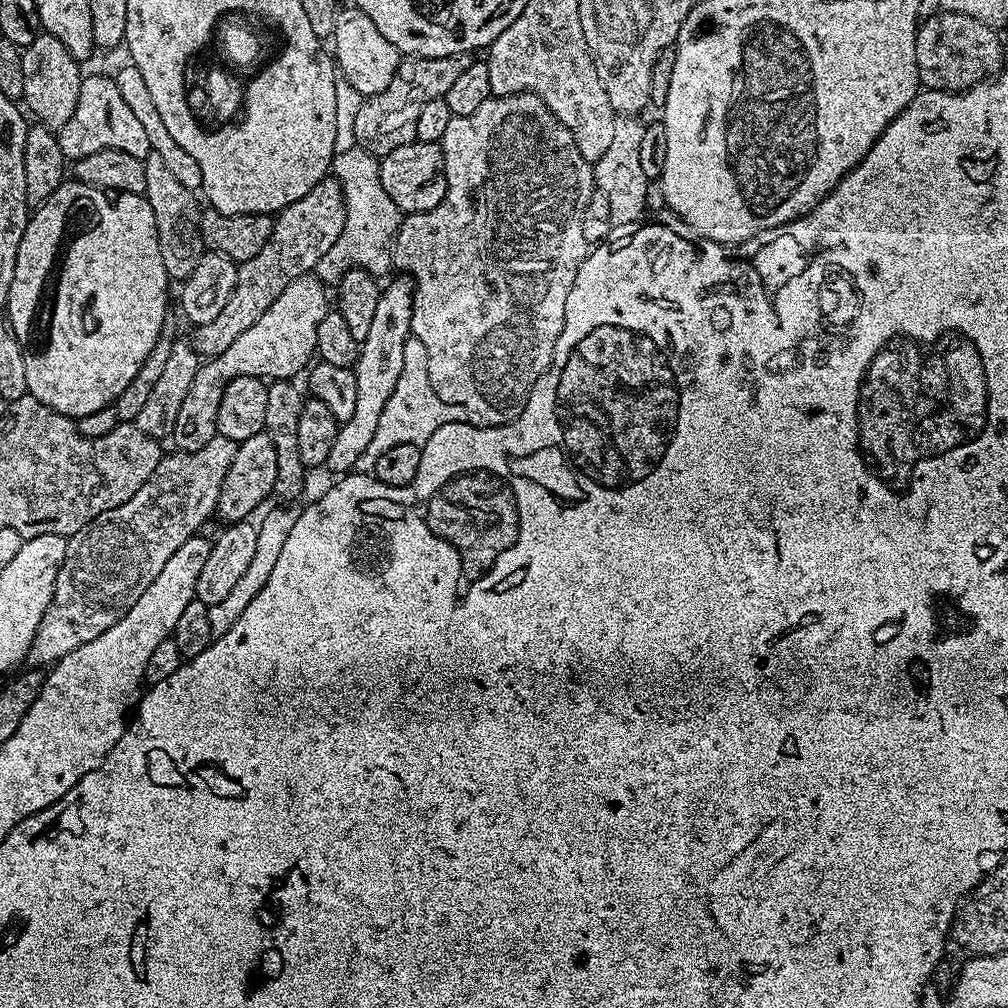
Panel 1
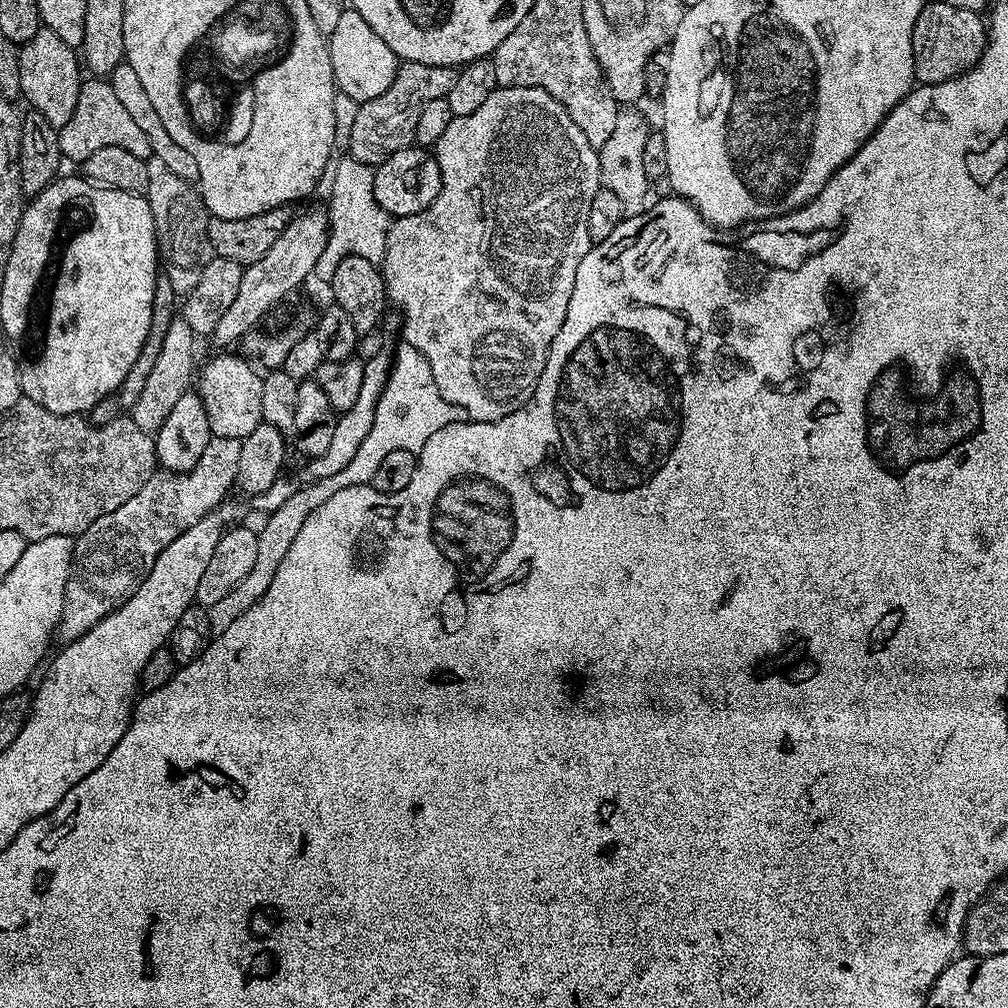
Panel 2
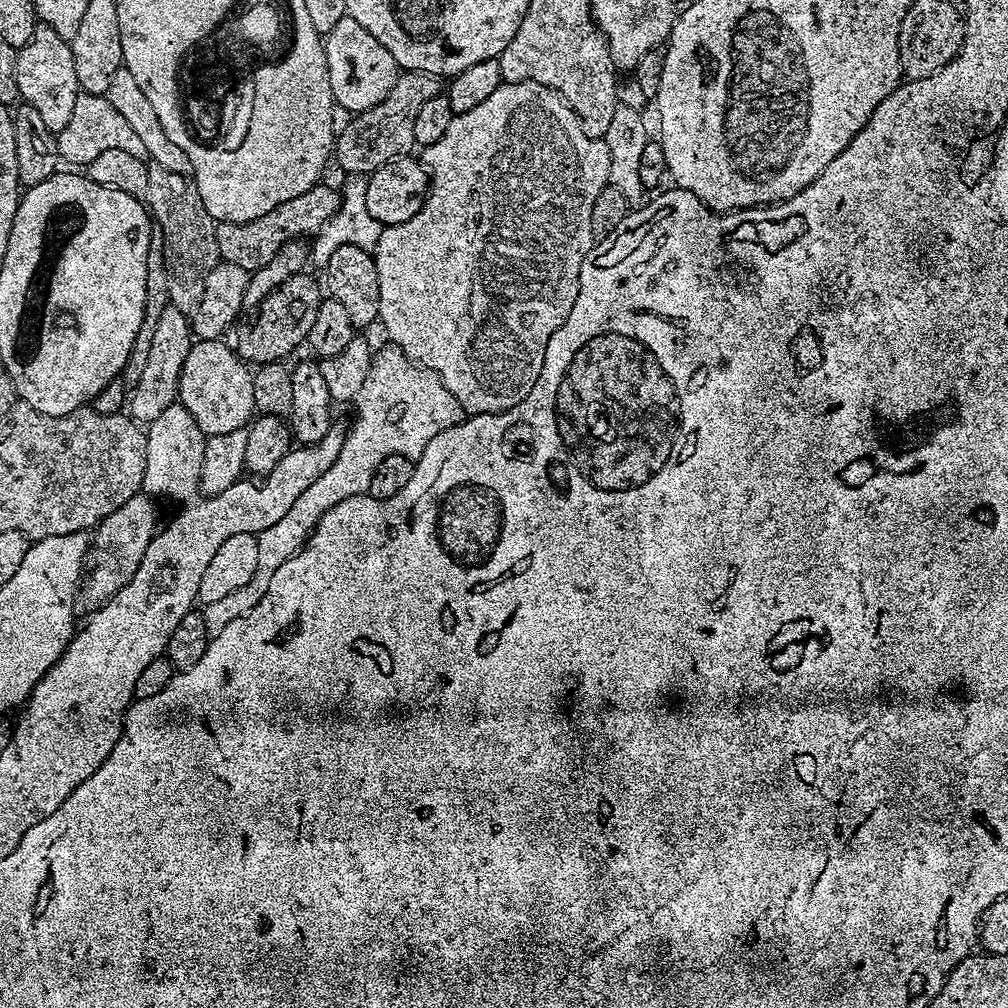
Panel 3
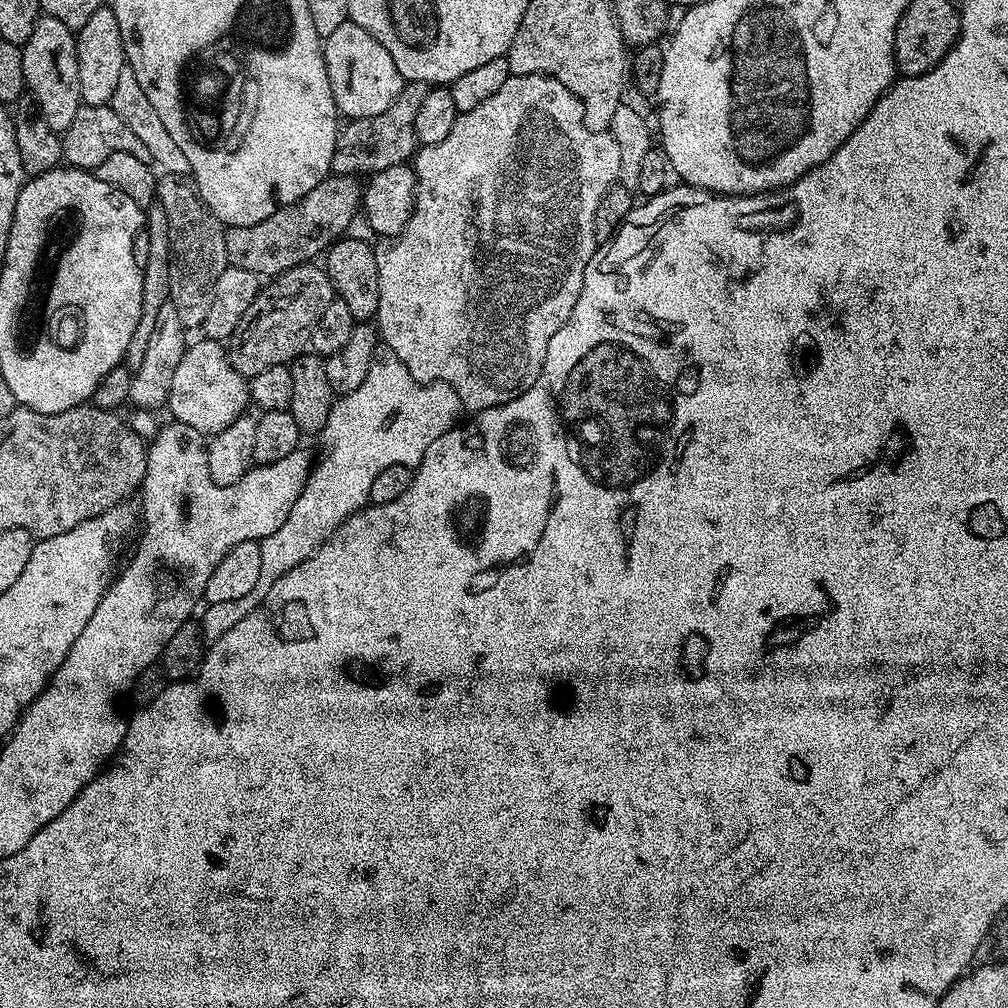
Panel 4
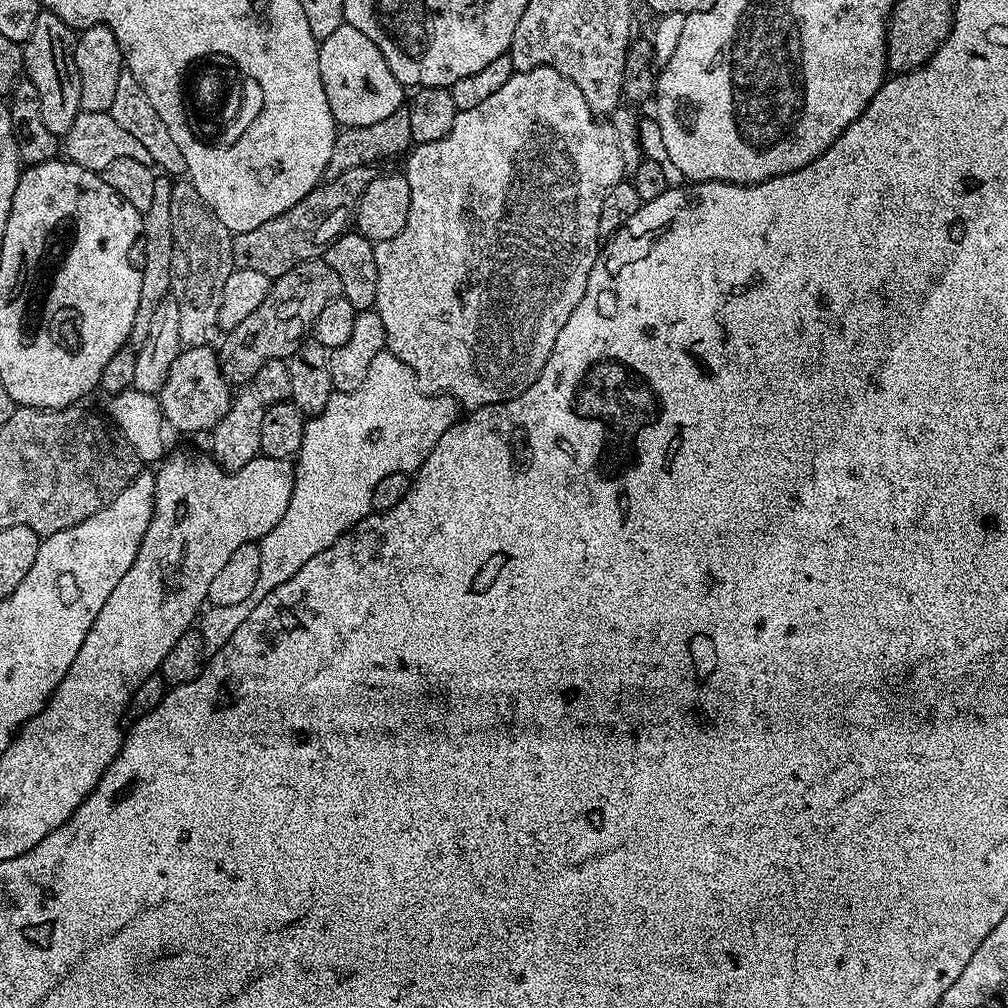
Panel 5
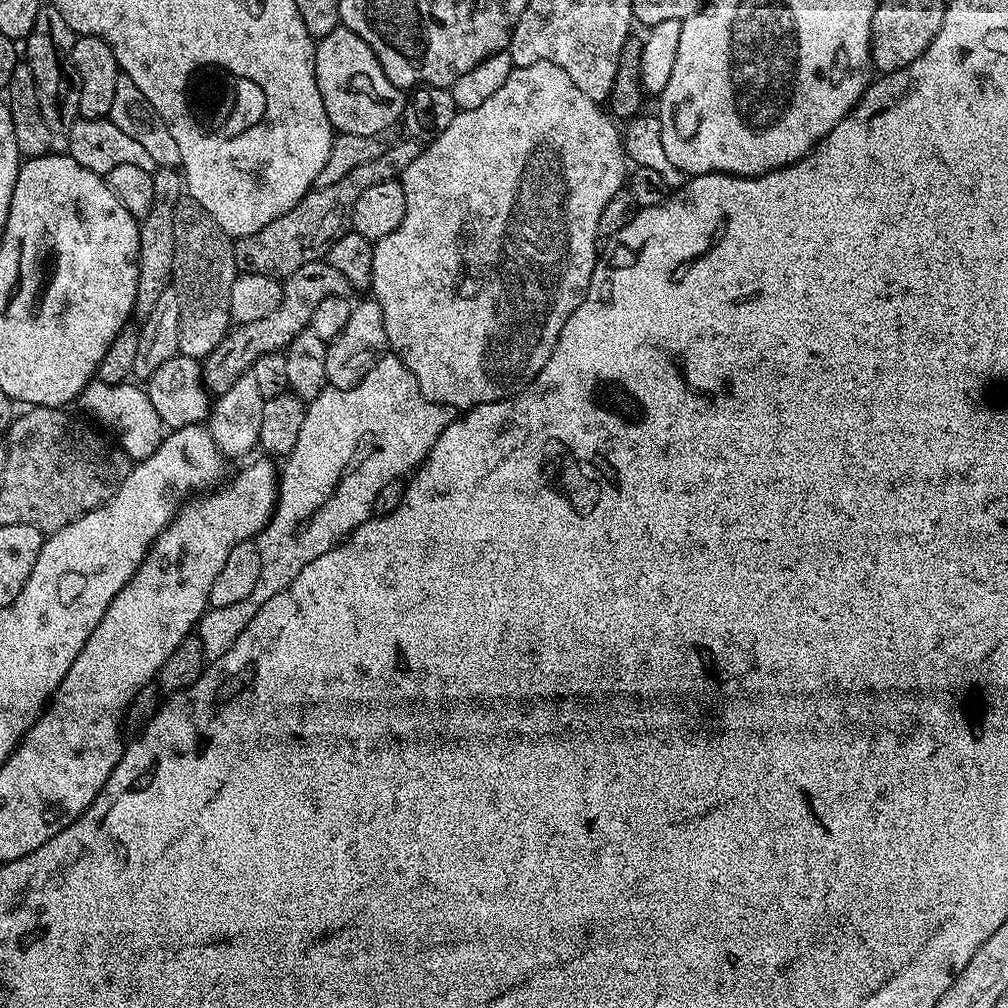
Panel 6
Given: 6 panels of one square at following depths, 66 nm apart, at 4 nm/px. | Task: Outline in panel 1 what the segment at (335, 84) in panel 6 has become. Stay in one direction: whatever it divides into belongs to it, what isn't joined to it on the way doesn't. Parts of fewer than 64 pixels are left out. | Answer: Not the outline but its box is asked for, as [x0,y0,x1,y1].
[330,6,402,98]

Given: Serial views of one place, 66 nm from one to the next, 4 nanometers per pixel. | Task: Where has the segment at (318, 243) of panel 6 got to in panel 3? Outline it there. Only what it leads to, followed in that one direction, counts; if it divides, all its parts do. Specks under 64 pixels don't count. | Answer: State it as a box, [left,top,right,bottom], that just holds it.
[217,182,340,273]

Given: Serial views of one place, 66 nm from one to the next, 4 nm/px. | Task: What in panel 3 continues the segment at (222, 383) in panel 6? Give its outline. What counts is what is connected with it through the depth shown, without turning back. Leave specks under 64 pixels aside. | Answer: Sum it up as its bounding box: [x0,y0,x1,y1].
[234,274,322,366]

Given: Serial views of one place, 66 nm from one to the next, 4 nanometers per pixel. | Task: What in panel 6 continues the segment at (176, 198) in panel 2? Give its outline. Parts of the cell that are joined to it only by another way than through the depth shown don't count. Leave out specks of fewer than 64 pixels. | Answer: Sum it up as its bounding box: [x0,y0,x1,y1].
[170,198,238,361]

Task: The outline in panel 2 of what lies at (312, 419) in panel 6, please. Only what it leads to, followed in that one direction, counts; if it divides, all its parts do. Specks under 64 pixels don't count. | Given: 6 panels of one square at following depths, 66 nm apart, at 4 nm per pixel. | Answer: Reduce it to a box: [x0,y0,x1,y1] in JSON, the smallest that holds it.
[208,342,461,633]

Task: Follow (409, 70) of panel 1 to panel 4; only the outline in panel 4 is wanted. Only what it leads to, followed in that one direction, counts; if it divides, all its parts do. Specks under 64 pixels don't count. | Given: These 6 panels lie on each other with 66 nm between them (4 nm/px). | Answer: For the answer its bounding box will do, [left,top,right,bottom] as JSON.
[332,82,426,177]

